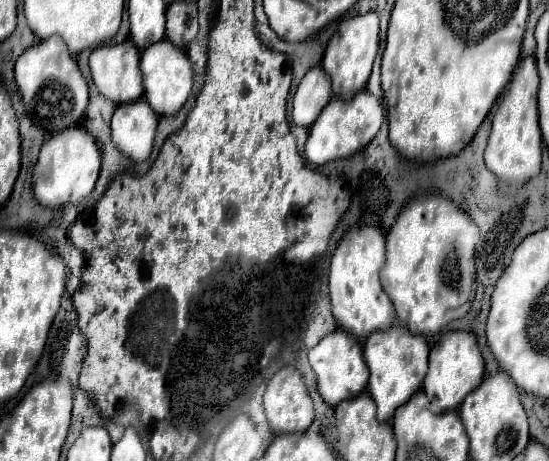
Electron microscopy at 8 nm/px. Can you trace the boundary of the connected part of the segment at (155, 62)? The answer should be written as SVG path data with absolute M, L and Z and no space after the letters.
M167 39L155 45L149 45L141 53L141 73L143 73L145 101L149 101L151 109L157 115L177 115L179 109L189 99L191 87L193 87L193 69L187 53L171 45L171 41Z

